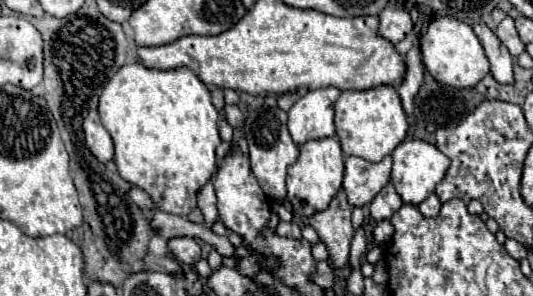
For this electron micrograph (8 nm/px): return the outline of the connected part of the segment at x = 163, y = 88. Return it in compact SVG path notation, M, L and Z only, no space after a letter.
M125 64L105 86L99 98L99 116L115 142L115 164L119 174L143 188L163 212L187 216L197 206L199 188L215 172L215 148L219 146L219 114L211 104L207 86L189 70L157 70L143 64Z

